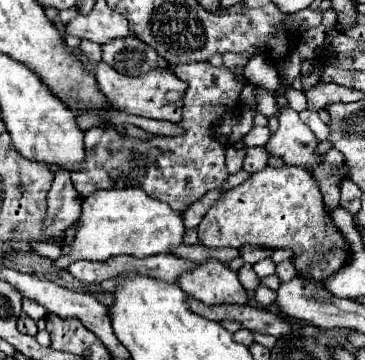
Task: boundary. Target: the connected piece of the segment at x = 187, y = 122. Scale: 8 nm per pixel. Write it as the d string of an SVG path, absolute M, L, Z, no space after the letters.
M160 61L160 67L168 67L178 79L188 83L182 97L182 135L162 137L152 135L150 139L134 139L120 133L116 127L92 127L84 133L86 157L80 169L72 171L72 185L80 197L88 197L98 189L124 189L140 187L150 197L166 201L174 211L184 213L192 203L202 199L210 189L218 189L228 179L224 163L226 147L214 135L214 127L220 119L231 115L238 105L244 83L226 67L214 67L208 61L168 65Z

